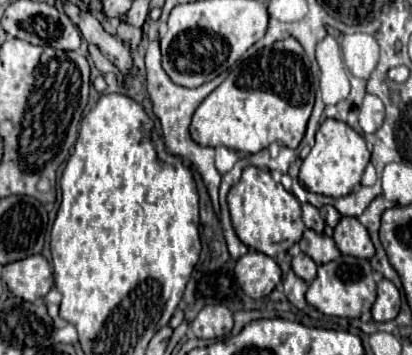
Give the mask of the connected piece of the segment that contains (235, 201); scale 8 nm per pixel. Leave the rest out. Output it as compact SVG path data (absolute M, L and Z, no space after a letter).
M253 165L243 169L239 183L233 185L233 189L229 191L229 211L233 229L241 243L269 257L291 249L305 229L301 221L301 203L297 201L297 197L285 191L283 185L277 183L269 171Z

